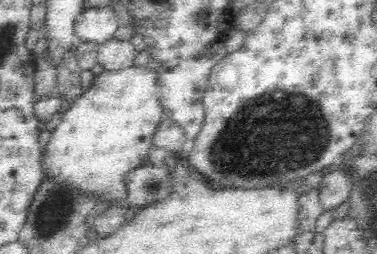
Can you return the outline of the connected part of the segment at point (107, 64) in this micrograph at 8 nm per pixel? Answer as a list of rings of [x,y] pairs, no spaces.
[[[113,38],[100,44],[96,60],[107,71],[119,71],[133,66],[135,54],[130,40]]]

